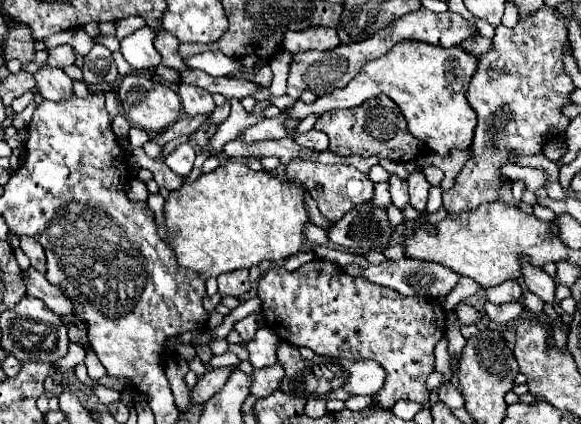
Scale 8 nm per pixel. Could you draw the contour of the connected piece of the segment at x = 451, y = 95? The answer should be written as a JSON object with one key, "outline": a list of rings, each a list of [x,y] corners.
{"outline":[[[401,41],[387,53],[367,65],[363,65],[361,73],[351,81],[351,85],[343,89],[333,89],[333,93],[317,97],[313,103],[295,101],[291,107],[281,109],[277,117],[265,117],[263,121],[245,129],[239,137],[243,141],[263,141],[263,139],[283,139],[287,135],[285,121],[287,119],[305,119],[307,115],[323,115],[333,109],[349,109],[361,105],[365,99],[375,97],[379,93],[389,95],[399,109],[403,111],[409,133],[423,141],[423,145],[435,153],[445,157],[453,149],[467,151],[473,143],[473,131],[477,125],[475,111],[469,107],[465,93],[469,87],[469,79],[477,69],[477,59],[467,55],[461,47],[435,47],[417,41]]]}

